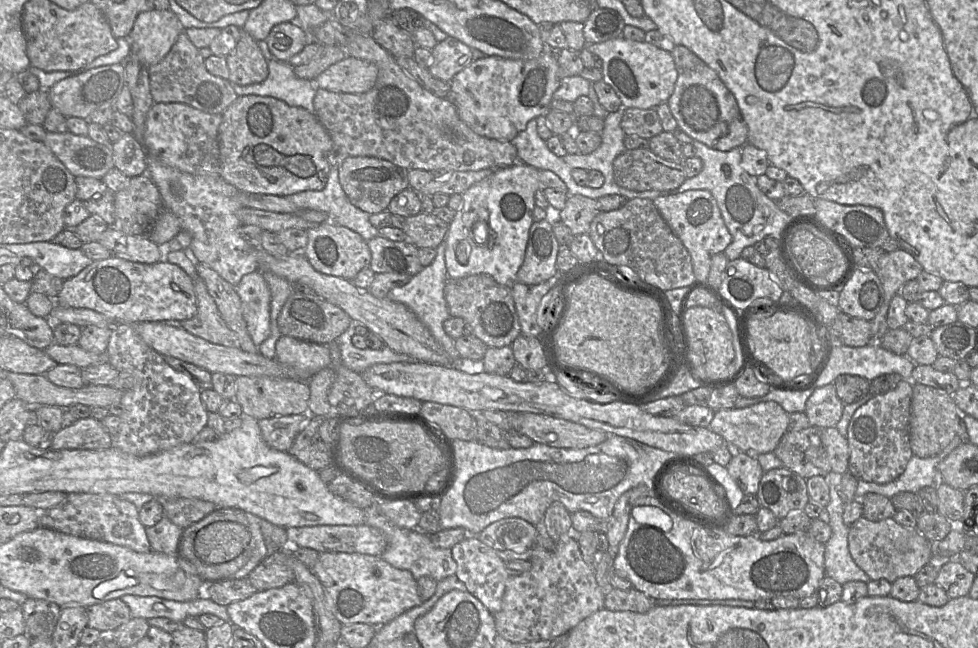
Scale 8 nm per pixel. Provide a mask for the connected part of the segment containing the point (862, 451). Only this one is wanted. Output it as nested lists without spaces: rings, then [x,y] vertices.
[[[903,379],[896,388],[859,407],[847,428],[848,472],[858,480],[884,484],[898,478],[913,456],[909,440],[910,404],[914,383]]]

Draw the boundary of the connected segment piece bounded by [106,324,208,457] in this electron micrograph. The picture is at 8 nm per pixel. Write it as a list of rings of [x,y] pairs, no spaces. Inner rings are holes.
[[[134,324],[113,326],[106,360],[119,372],[129,372],[135,378],[134,386],[125,391],[121,399],[121,424],[118,434],[112,436],[112,447],[144,457],[196,441],[200,431],[208,425],[201,389],[189,376],[176,371],[162,355],[149,347],[134,329]]]

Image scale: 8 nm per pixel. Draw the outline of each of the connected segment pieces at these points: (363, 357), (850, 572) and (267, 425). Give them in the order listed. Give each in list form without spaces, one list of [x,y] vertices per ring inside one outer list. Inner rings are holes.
[[[352,320],[348,329],[335,340],[340,349],[341,362],[347,368],[358,373],[363,373],[371,366],[380,363],[419,362],[412,360],[407,355],[396,353],[385,345],[378,350],[356,348],[352,344],[352,337],[355,335],[355,327],[358,324],[360,323]]]
[[[832,471],[823,477],[827,478],[830,501],[826,506],[829,525],[832,530],[830,539],[825,543],[825,574],[841,585],[849,581],[868,583],[870,577],[854,562],[848,548],[849,527],[843,521],[844,502],[839,495],[839,477]]]
[[[295,414],[261,419],[258,424],[268,446],[288,452],[307,420],[308,414]]]

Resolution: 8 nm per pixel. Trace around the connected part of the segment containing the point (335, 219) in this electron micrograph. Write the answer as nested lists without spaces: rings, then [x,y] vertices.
[[[331,166],[324,189],[301,191],[284,197],[299,210],[326,213],[330,222],[357,232],[366,241],[379,235],[378,228],[370,223],[370,214],[352,204],[344,192],[339,180],[338,167]]]

